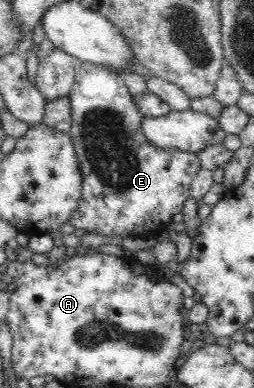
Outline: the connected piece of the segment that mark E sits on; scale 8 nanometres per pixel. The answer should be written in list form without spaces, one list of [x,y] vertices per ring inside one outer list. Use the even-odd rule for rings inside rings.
[[[82,62],[82,67],[78,70],[76,76],[76,83],[72,88],[72,91],[69,93],[69,99],[72,104],[72,123],[71,131],[69,132],[70,138],[72,139],[73,147],[77,153],[78,162],[80,165],[80,170],[83,178],[83,188],[81,191],[80,199],[77,203],[77,209],[72,212],[72,215],[69,217],[69,223],[74,225],[75,229],[84,229],[84,231],[89,231],[90,234],[99,233],[100,235],[105,235],[108,237],[147,237],[148,235],[157,235],[161,231],[168,229],[169,225],[172,223],[172,217],[176,213],[180,213],[184,209],[184,203],[188,201],[191,197],[190,189],[196,175],[199,175],[199,172],[203,168],[200,156],[196,153],[182,151],[176,147],[168,147],[166,149],[162,147],[157,147],[152,144],[144,134],[143,126],[146,119],[146,115],[141,112],[141,108],[137,103],[136,95],[128,91],[126,87],[126,81],[120,77],[120,75],[113,71],[112,69],[97,66],[93,63]]]

